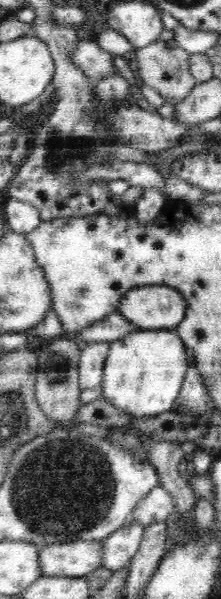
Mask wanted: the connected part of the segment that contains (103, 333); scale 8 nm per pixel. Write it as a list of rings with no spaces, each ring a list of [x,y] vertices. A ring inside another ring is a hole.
[[[116,312],[110,315],[104,323],[96,323],[96,325],[92,325],[92,327],[84,329],[78,337],[71,336],[71,338],[81,344],[98,342],[116,343],[118,340],[128,337],[130,333],[139,331],[139,329],[140,327],[138,325],[134,325],[122,314]]]

